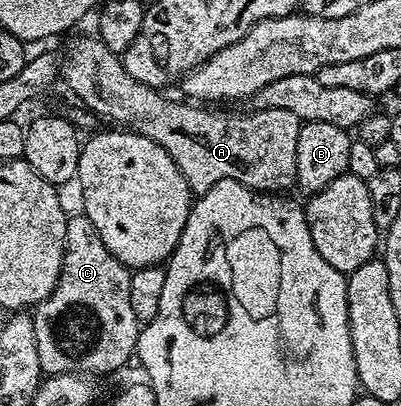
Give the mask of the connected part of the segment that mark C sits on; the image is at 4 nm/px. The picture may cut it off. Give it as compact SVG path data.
M86 215L68 217L65 231L65 255L63 266L59 272L53 291L40 303L34 306L31 322L33 335L37 337L37 359L39 368L44 374L52 373L111 373L119 369L127 360L136 356L135 345L139 342L141 322L133 315L133 307L129 300L129 279L132 270L122 265L101 243L101 235L97 235L97 227Z

